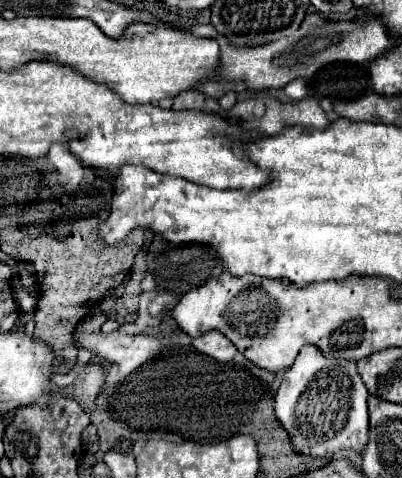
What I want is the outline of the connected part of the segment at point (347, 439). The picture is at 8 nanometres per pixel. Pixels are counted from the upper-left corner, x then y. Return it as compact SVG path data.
M304 345L290 369L286 369L280 389L274 397L274 411L284 429L290 435L290 441L298 453L312 457L330 457L342 449L362 451L368 441L368 389L364 387L356 361L326 357L316 345Z

